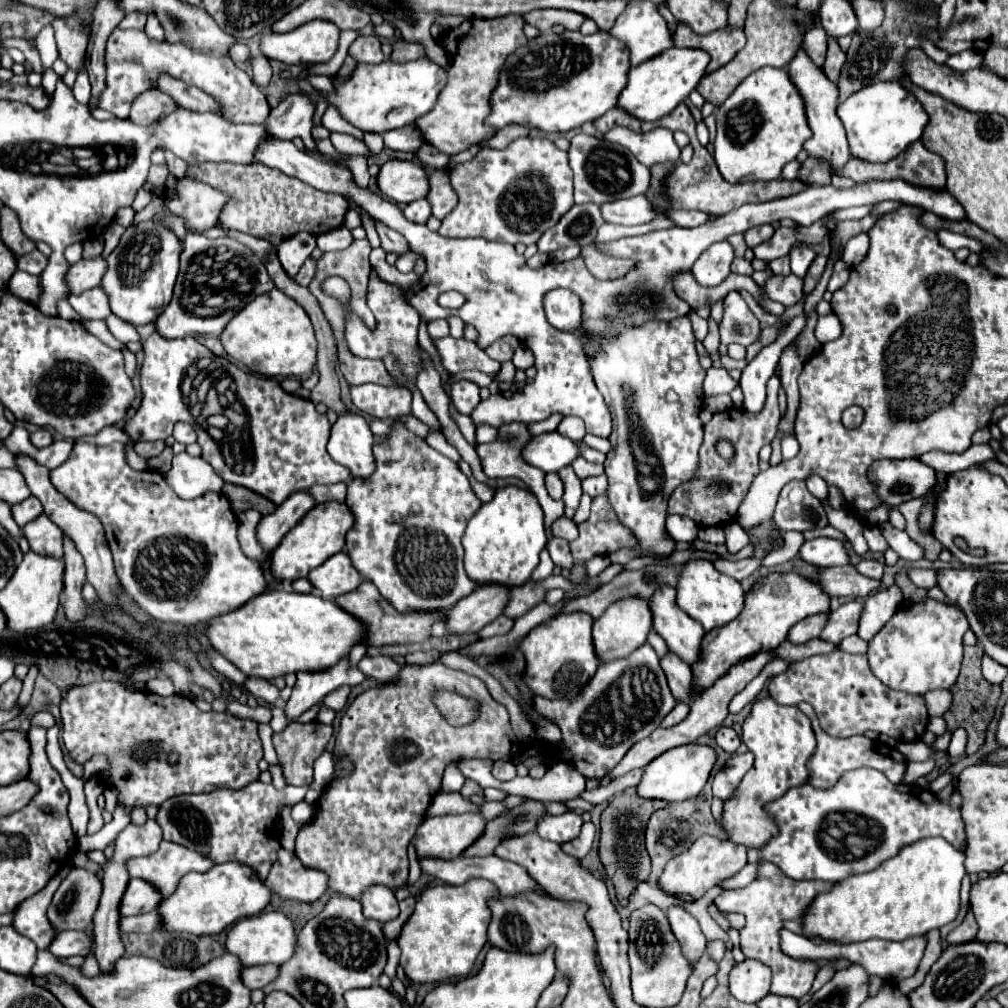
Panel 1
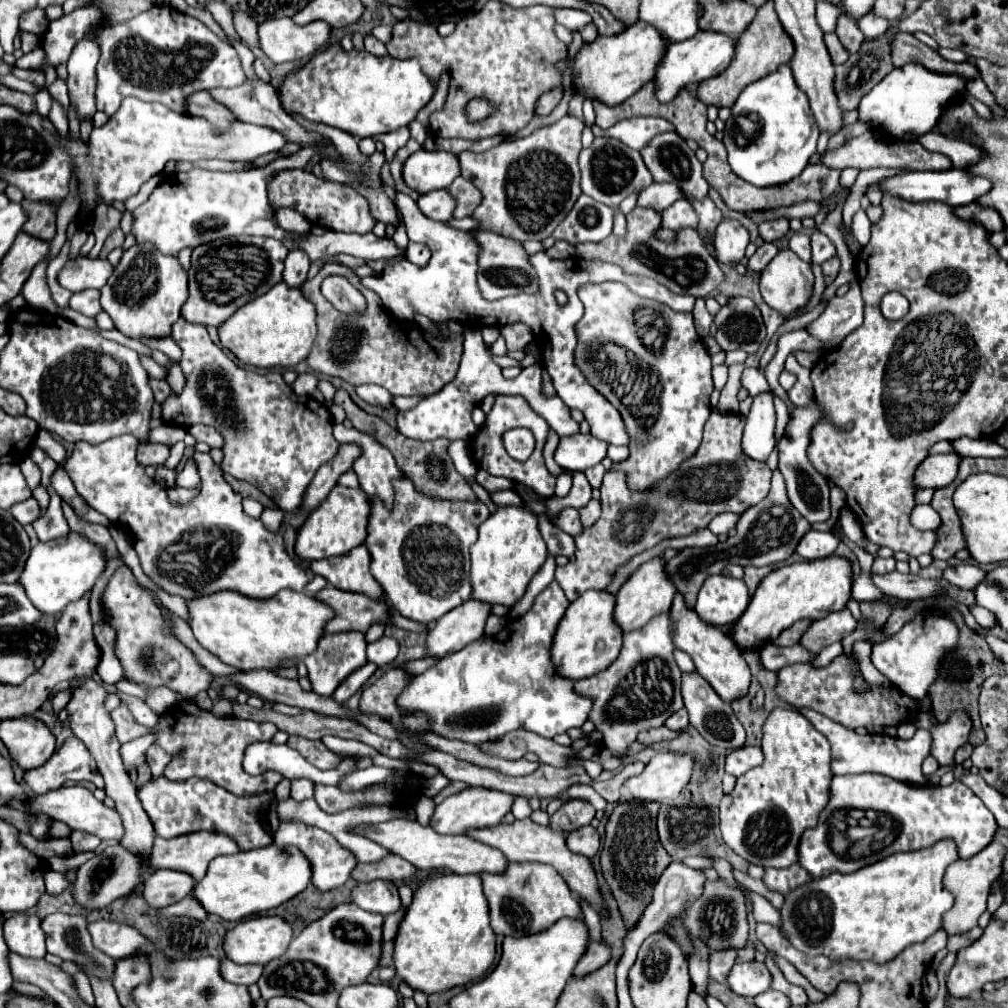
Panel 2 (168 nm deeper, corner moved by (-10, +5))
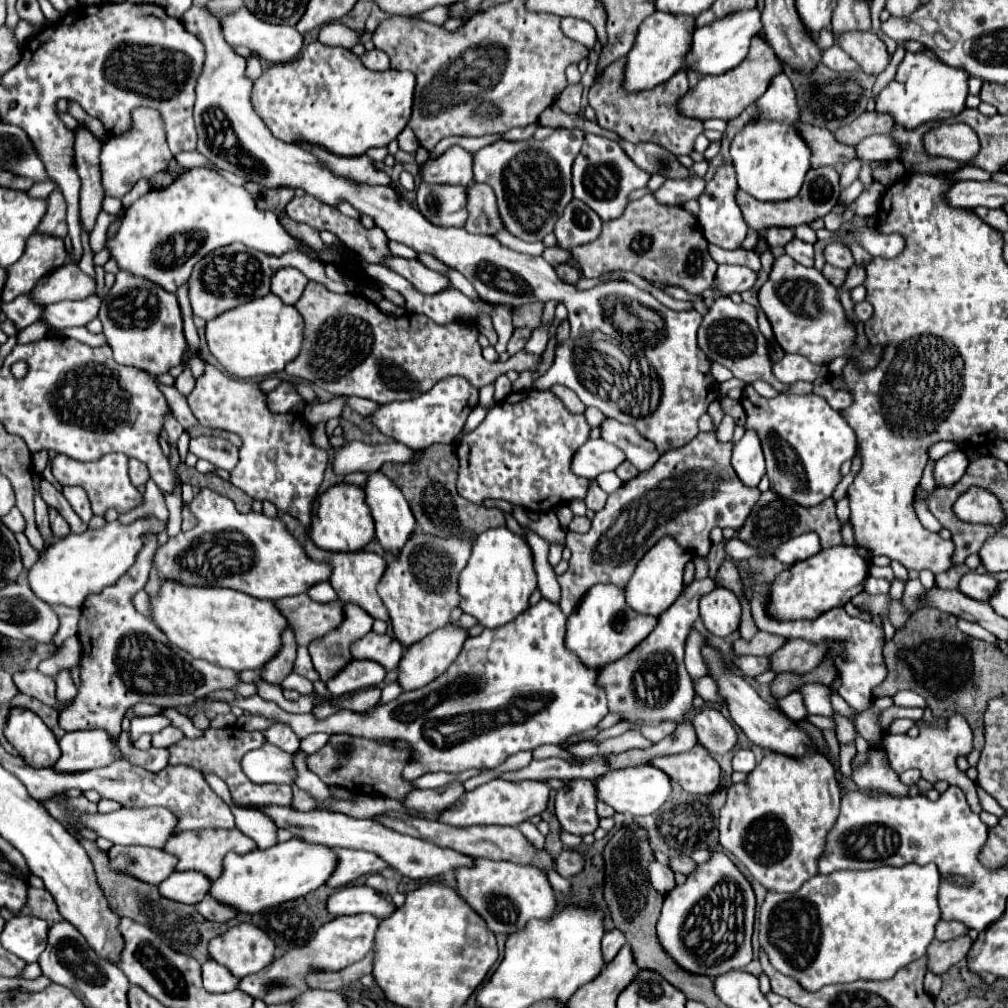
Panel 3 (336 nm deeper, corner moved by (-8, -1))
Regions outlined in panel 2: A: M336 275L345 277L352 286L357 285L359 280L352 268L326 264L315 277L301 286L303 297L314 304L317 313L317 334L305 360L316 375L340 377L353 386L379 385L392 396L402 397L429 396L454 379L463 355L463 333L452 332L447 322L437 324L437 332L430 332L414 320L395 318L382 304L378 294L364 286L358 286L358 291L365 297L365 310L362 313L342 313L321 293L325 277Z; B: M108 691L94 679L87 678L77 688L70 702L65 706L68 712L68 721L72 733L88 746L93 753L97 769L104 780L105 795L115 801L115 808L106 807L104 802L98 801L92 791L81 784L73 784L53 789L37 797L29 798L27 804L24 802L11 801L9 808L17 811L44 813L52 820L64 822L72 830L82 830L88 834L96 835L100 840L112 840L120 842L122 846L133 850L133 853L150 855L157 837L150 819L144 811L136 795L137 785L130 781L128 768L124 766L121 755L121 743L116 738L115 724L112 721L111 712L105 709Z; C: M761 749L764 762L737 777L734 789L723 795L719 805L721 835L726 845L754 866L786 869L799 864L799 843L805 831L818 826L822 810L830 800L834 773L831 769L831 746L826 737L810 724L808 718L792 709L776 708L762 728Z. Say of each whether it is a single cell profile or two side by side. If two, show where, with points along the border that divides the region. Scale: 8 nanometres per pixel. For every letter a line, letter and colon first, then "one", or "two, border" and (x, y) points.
A: one
B: two, border (115, 808), (124, 825), (124, 835), (120, 841)
C: one

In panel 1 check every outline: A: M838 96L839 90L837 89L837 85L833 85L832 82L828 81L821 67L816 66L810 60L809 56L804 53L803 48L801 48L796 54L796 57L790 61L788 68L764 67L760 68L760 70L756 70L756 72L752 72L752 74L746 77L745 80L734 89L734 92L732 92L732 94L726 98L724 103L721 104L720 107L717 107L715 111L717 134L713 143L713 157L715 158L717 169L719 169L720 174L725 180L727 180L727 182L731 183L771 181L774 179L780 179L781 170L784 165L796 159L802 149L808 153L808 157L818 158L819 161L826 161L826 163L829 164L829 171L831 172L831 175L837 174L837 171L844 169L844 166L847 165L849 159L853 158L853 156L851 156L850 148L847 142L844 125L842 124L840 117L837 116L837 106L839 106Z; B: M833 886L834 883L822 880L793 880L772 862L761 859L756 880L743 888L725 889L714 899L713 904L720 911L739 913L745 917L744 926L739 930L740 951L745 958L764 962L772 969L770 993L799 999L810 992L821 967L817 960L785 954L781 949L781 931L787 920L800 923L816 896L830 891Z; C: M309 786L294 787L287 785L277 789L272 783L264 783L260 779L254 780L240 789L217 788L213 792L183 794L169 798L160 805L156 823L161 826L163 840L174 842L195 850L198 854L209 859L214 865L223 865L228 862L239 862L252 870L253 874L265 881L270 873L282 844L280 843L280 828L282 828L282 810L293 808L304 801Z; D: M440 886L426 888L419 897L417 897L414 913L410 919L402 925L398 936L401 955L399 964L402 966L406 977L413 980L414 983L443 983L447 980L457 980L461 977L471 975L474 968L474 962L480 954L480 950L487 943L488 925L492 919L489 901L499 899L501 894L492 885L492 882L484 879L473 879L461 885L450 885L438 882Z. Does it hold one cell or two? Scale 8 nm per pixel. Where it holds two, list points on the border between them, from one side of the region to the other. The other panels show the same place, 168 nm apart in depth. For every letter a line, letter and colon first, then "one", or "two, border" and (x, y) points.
A: two, border (788, 68), (791, 81), (802, 95), (812, 132), (803, 148)
B: one
C: one
D: one

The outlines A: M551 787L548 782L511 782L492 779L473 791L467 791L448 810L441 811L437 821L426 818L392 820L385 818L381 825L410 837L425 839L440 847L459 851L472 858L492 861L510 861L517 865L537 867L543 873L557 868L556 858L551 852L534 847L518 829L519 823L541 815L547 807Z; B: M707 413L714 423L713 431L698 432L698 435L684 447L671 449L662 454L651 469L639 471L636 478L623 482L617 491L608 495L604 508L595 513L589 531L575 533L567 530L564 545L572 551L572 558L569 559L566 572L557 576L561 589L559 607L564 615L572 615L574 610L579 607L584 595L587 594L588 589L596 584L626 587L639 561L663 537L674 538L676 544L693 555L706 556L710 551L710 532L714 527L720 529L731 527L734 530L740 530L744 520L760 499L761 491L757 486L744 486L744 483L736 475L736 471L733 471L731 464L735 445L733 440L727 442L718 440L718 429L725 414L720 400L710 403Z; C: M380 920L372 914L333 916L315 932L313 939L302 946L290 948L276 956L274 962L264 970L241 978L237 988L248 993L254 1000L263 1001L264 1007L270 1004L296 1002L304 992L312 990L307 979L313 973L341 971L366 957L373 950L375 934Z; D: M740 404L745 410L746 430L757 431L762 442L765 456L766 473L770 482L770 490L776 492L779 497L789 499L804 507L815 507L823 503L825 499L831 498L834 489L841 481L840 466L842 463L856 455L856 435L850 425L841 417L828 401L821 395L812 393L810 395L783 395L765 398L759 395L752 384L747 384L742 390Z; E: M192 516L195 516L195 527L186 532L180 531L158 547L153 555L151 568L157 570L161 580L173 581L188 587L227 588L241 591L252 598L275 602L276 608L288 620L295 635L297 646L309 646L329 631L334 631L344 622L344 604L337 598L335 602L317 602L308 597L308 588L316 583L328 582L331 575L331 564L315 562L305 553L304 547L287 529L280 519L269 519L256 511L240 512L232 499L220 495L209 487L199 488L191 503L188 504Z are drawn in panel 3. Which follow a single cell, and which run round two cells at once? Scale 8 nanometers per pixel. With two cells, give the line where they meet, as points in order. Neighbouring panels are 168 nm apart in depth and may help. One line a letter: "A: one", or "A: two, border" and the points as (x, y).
A: two, border (437, 820), (456, 827), (471, 826), (473, 824), (516, 826)
B: one
C: one
D: one
E: two, border (306, 593), (278, 598), (275, 602)

